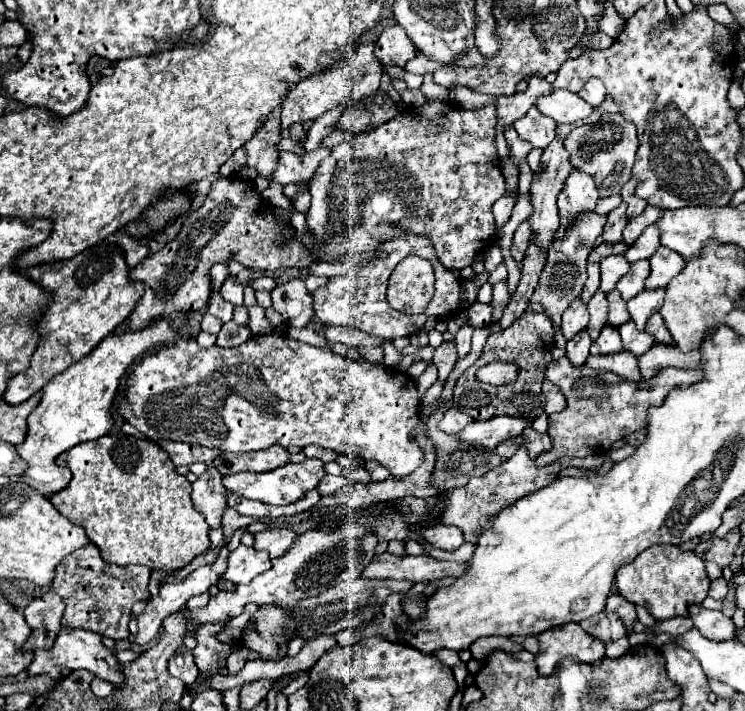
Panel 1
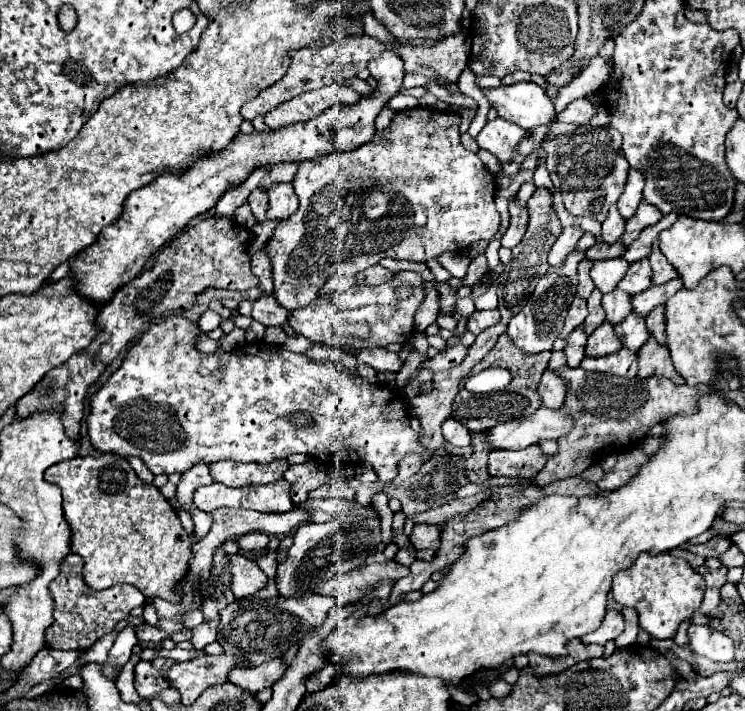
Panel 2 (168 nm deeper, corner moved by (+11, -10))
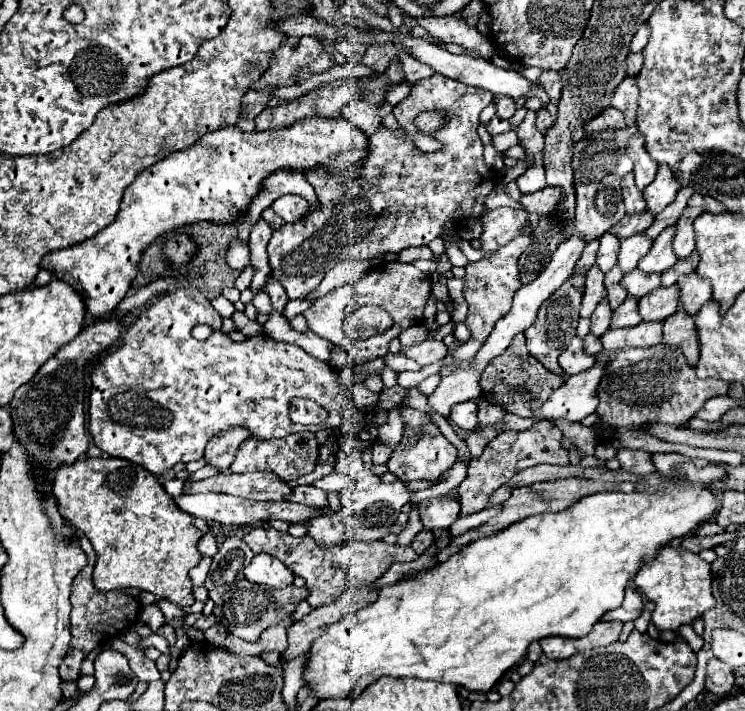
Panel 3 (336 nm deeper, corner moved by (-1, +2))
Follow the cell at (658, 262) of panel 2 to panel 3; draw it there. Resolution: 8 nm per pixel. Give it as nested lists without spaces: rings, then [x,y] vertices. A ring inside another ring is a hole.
[[[686,208],[676,224],[676,236],[674,236],[674,252],[678,258],[686,258],[696,248],[696,234],[692,228],[692,220],[700,216],[704,208]]]

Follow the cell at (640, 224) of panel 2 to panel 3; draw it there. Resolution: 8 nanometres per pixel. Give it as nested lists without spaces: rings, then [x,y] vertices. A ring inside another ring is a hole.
[[[660,164],[656,172],[656,180],[644,188],[644,198],[648,200],[648,212],[652,216],[662,212],[676,198],[678,190],[680,190],[680,184],[676,176],[670,172],[666,164]]]

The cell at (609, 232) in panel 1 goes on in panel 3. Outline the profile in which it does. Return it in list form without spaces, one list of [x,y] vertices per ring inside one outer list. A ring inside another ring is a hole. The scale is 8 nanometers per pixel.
[[[632,172],[626,174],[622,180],[622,194],[624,194],[624,204],[626,204],[626,214],[638,214],[646,210],[646,200],[642,196],[642,190],[636,188]]]

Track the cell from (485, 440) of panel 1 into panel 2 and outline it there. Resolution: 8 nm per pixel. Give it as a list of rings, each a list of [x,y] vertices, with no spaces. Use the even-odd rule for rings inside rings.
[[[538,408],[534,416],[496,424],[496,428],[488,430],[486,440],[490,450],[524,450],[538,444],[542,438],[556,440],[570,428],[572,422],[562,414],[562,410]]]

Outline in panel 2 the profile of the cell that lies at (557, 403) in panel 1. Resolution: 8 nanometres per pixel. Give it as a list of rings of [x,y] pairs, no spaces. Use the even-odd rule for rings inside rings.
[[[546,370],[538,384],[538,394],[542,398],[542,406],[560,408],[564,402],[564,392],[566,392],[566,380],[562,382],[558,376],[552,374],[552,370]]]

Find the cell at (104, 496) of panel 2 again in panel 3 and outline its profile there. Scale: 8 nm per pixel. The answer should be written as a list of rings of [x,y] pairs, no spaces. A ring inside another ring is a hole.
[[[80,458],[72,466],[62,466],[56,470],[52,494],[58,500],[62,518],[70,526],[78,528],[94,546],[96,566],[92,580],[96,590],[108,592],[120,588],[138,588],[142,592],[152,592],[154,596],[158,596],[156,600],[170,600],[180,608],[194,604],[188,572],[202,558],[202,554],[198,552],[198,540],[202,532],[194,528],[194,518],[182,512],[164,492],[154,474],[120,458]]]

